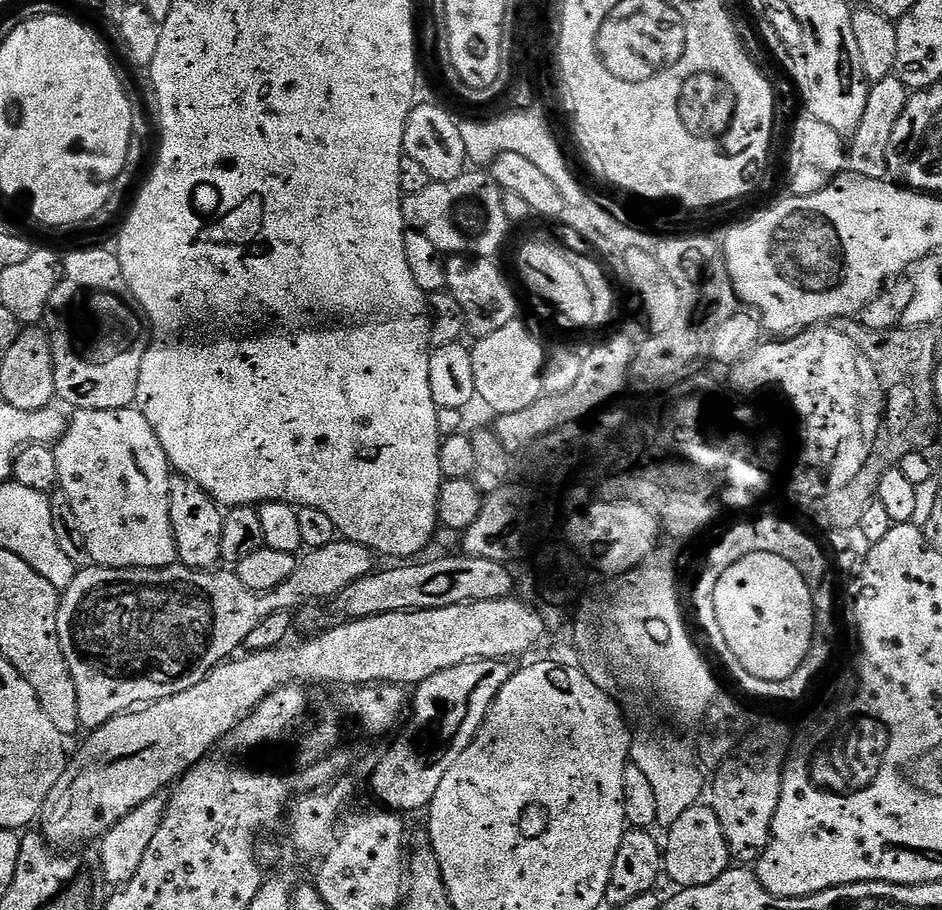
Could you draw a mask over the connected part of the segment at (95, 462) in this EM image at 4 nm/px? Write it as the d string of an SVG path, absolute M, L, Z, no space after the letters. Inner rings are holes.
M133 406L118 410L75 409L68 428L52 448L58 464L56 483L70 498L82 526L88 560L102 568L169 568L177 563L176 539L170 522L170 482L174 472L150 422Z

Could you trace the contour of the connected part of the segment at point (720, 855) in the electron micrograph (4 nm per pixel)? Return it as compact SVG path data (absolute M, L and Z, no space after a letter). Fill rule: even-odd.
M701 802L686 810L686 814L682 814L682 818L674 822L674 826L666 829L666 836L668 841L665 839L662 844L662 872L676 883L677 889L706 886L717 880L730 866L730 853L726 834L722 834L722 822L718 822L718 814L714 814L714 810L707 803Z

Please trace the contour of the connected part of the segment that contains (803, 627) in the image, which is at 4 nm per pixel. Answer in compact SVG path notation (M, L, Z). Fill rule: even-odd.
M750 554L734 562L734 566L718 578L712 597L726 646L734 650L734 658L738 658L754 678L770 682L790 678L813 651L814 592L786 558L778 558L778 554Z

